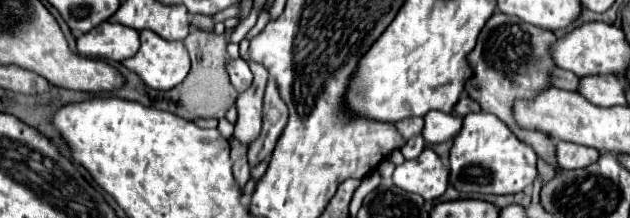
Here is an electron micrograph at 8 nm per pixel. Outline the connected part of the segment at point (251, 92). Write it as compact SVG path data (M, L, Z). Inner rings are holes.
M241 41L241 57L249 63L255 79L249 89L239 93L237 97L237 113L239 119L235 123L235 133L233 137L239 139L243 145L251 145L259 133L261 133L261 123L263 123L263 93L265 85L269 79L269 73L265 67L259 63L253 63L247 59L249 55L249 41Z

